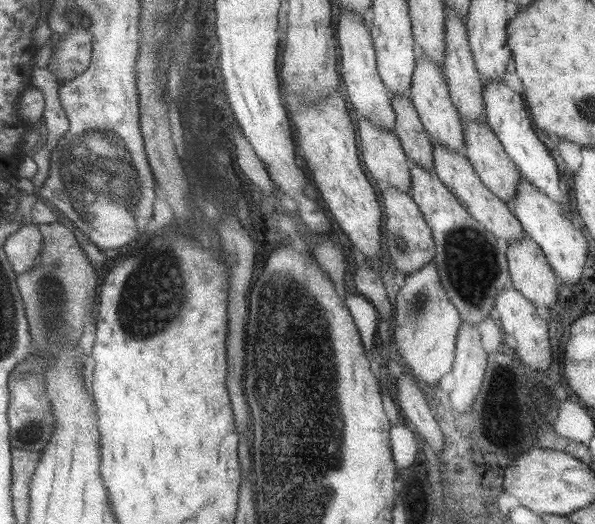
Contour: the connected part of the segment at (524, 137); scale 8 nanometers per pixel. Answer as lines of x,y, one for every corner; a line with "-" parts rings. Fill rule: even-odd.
498,80
498,82
484,81
482,96
486,107
487,123
500,140
507,156
518,167
523,178
526,178
525,180
528,180
534,187
540,188
554,202
562,204
564,210
569,210
570,200
560,189
560,172
558,172
556,161
542,140
536,136
531,115
526,110
527,106
524,106
523,95
508,86
504,80

